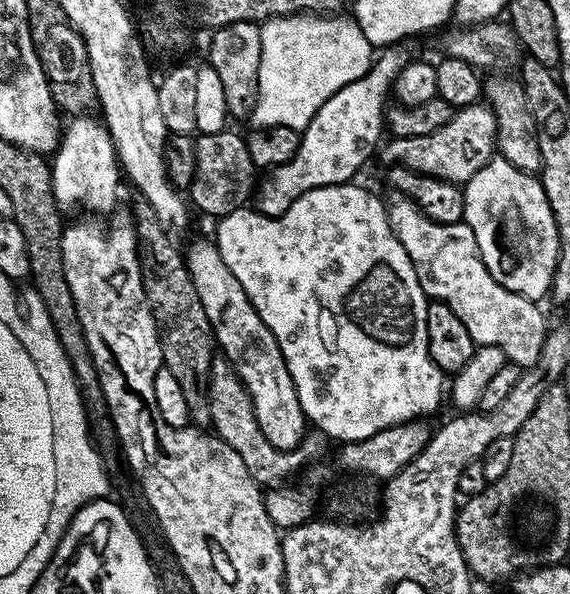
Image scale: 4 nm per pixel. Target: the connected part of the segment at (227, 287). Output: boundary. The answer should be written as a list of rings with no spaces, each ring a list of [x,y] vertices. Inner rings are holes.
[[[211,239],[196,240],[186,248],[186,263],[194,290],[198,290],[198,298],[202,298],[206,318],[210,318],[212,335],[216,338],[219,351],[228,361],[231,371],[236,372],[246,386],[258,426],[262,434],[266,434],[266,442],[283,452],[299,448],[305,443],[304,431],[309,431],[310,425],[304,419],[294,378],[290,378],[290,370],[286,370],[286,358],[282,358],[282,350],[274,334],[270,334],[270,326],[262,322],[246,290],[242,290],[242,282],[230,274],[230,266],[222,262],[222,254]]]

